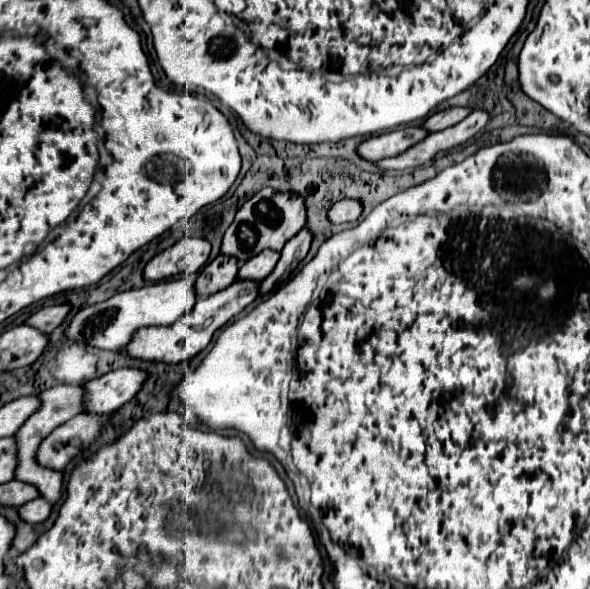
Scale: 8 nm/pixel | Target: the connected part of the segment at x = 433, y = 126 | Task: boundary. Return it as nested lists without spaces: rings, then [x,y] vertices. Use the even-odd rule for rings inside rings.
[[[448,108],[448,110],[440,110],[440,112],[432,114],[432,116],[428,116],[420,126],[426,126],[426,130],[430,130],[430,132],[438,132],[438,130],[444,130],[448,126],[458,124],[470,112],[472,112],[470,108]]]

